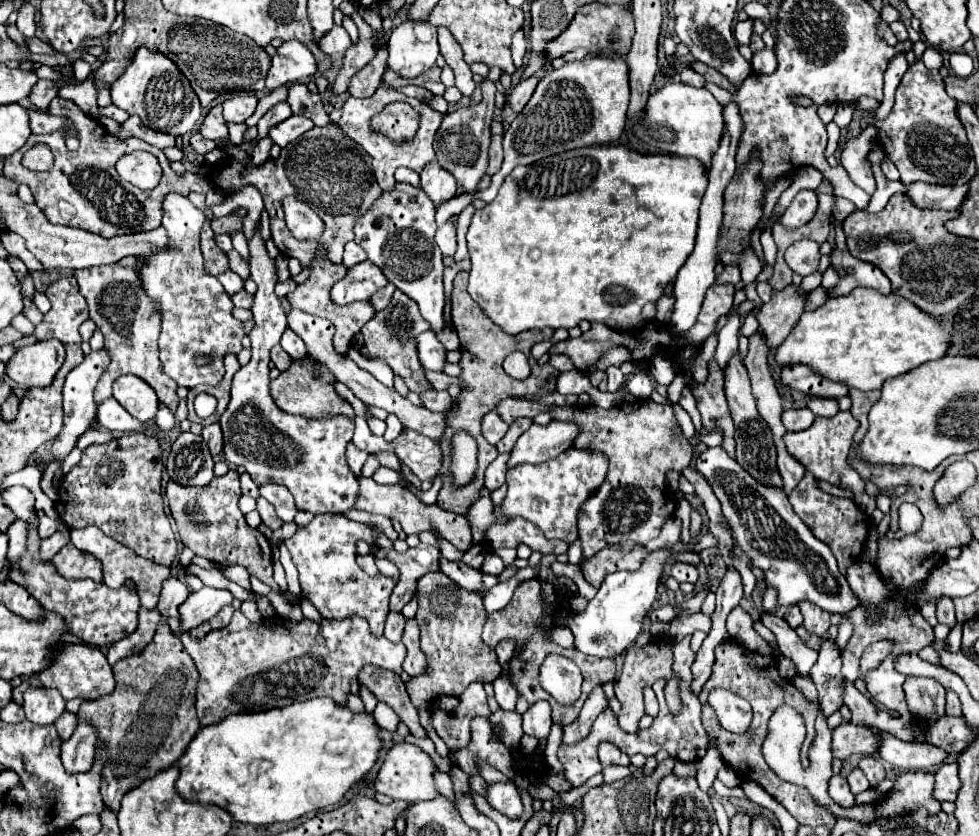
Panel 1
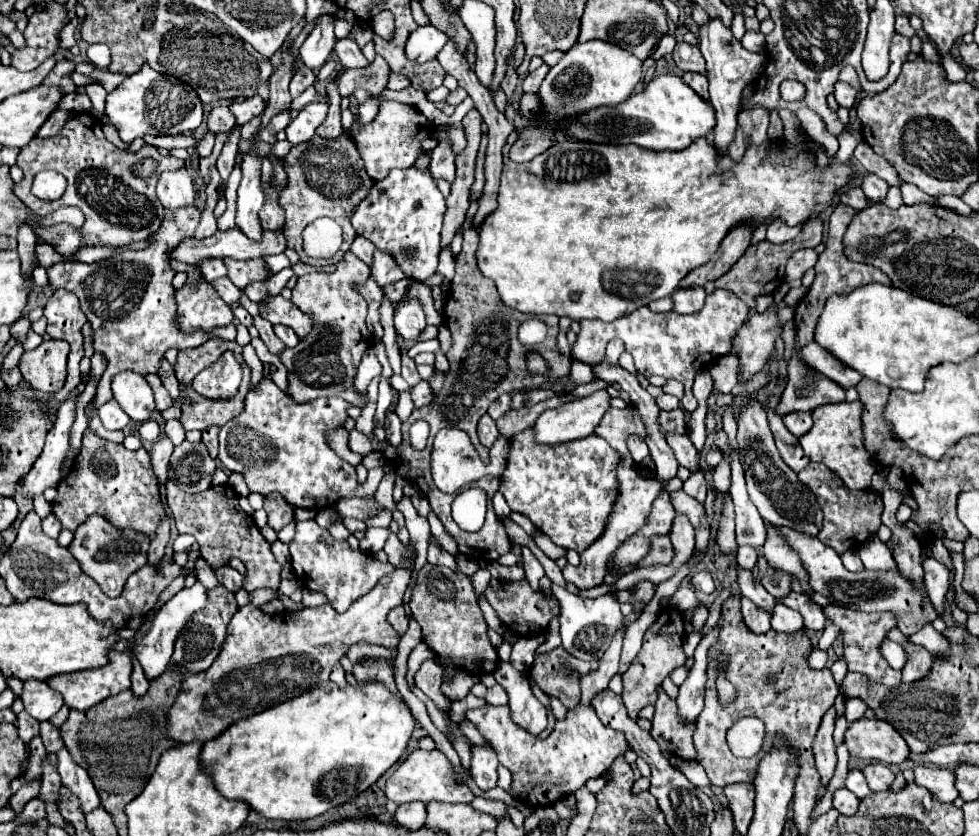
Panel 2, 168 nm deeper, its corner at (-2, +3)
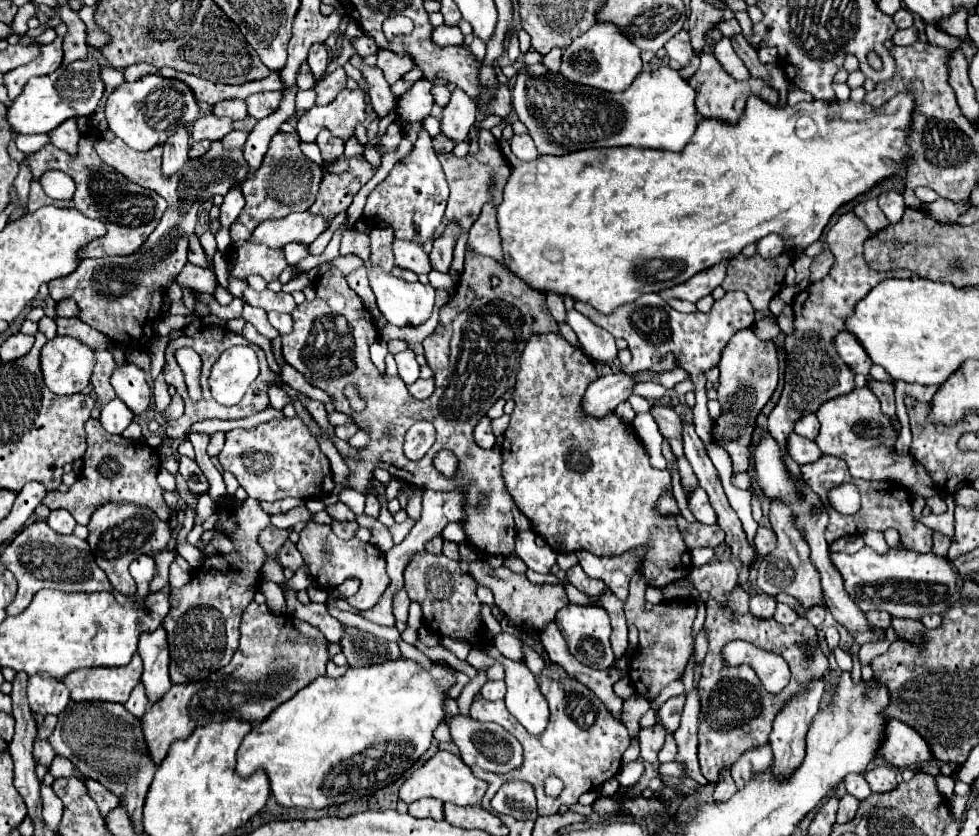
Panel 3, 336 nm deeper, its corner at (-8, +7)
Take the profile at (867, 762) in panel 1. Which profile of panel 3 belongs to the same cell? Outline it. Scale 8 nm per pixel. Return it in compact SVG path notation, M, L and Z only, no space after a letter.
M874 767L872 771L864 773L864 779L868 781L870 789L874 793L884 793L884 791L892 791L896 789L898 781L896 781L896 773L890 767Z

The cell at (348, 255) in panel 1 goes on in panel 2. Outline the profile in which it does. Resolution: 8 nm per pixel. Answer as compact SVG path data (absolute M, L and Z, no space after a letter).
M356 237L354 243L352 243L352 247L350 247L350 251L352 251L358 259L362 259L364 263L370 265L372 253L374 253L374 245L372 245L368 239L364 239L364 237Z

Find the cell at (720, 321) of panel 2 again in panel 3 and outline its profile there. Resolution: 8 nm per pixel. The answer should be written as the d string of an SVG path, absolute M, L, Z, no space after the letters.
M732 291L732 293L726 293L722 299L718 299L712 309L708 313L690 313L690 315L684 315L684 313L678 313L674 311L670 305L662 303L660 305L660 297L656 293L648 293L644 297L638 297L636 301L628 303L628 305L622 305L620 309L616 309L616 313L610 313L610 315L604 315L596 309L592 309L590 305L584 305L582 301L574 301L574 309L580 311L582 315L586 315L588 319L592 319L598 327L610 331L614 337L622 337L626 339L628 343L628 349L632 353L632 361L630 365L622 365L622 371L626 373L636 373L636 371L646 371L648 367L652 367L654 363L658 363L666 353L678 353L678 363L682 369L686 369L690 373L690 379L694 381L696 385L696 405L694 405L694 427L695 431L702 439L704 445L706 445L706 451L708 451L708 457L712 459L714 467L718 469L720 473L720 479L722 479L722 485L724 485L724 491L726 491L726 497L730 501L730 507L736 511L736 515L740 517L742 521L742 527L744 527L744 533L750 541L750 545L754 547L756 551L756 545L754 545L754 535L756 535L756 529L758 529L758 523L752 519L752 513L750 513L750 499L752 499L752 493L744 493L742 489L736 489L732 483L730 483L730 477L732 477L732 463L728 459L728 453L724 453L724 449L720 449L718 445L712 443L711 429L713 420L708 415L708 409L706 409L706 377L704 377L704 369L712 369L718 365L720 361L720 355L722 355L722 349L726 347L726 343L730 341L730 337L740 331L740 329L746 329L746 327L752 327L754 323L754 309L748 301L748 297L742 293L742 291Z

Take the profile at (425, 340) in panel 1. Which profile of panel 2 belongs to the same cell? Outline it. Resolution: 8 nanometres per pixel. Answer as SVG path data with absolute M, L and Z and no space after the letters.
M414 299L404 301L404 305L394 313L394 327L406 341L418 339L418 335L426 327L424 311L422 311L420 303Z

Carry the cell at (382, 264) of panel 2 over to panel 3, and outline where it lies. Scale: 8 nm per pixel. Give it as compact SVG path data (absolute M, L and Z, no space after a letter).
M396 239L394 241L394 255L396 255L396 265L402 269L410 269L416 275L420 273L430 273L432 265L428 255L424 253L424 249L420 245L416 245L414 241L404 241L404 239Z

